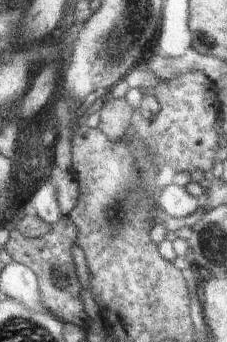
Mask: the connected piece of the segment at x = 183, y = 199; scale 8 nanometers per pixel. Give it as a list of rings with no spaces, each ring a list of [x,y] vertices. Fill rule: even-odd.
[[[166,185],[161,188],[158,196],[158,206],[172,220],[181,219],[183,216],[188,216],[199,208],[198,198],[188,192],[184,185]]]

